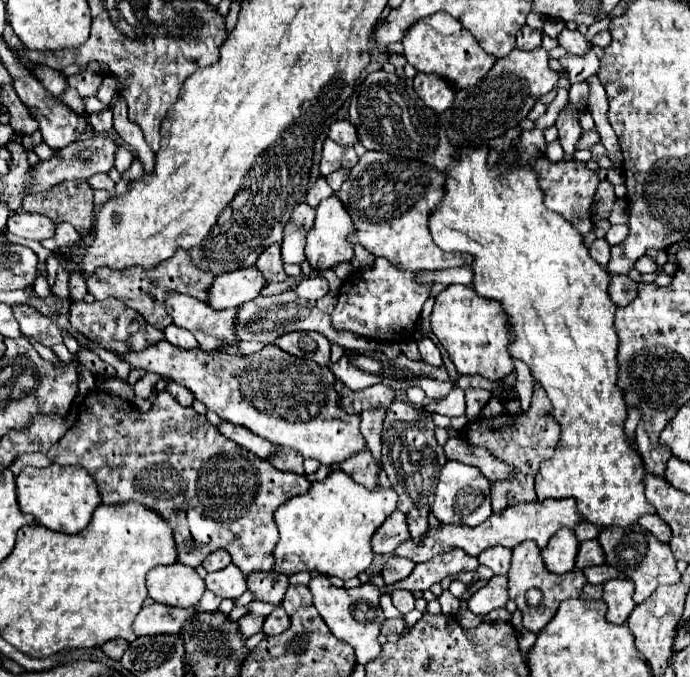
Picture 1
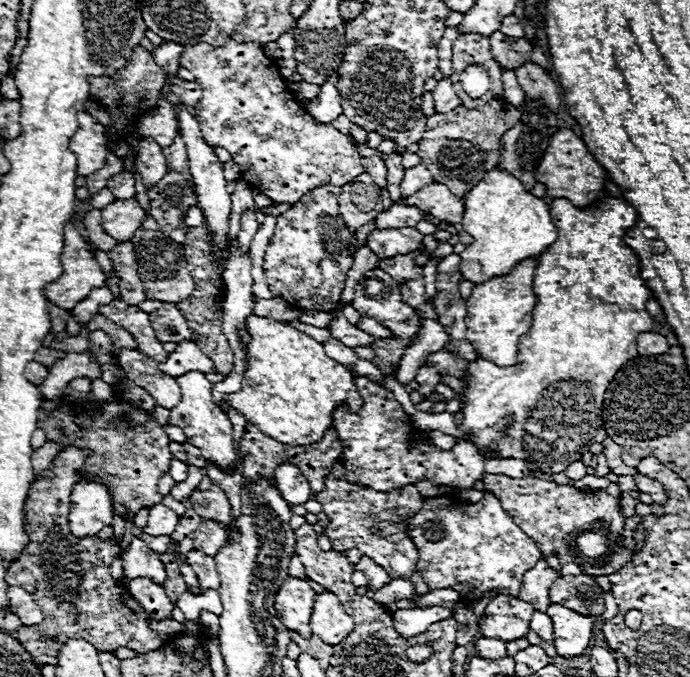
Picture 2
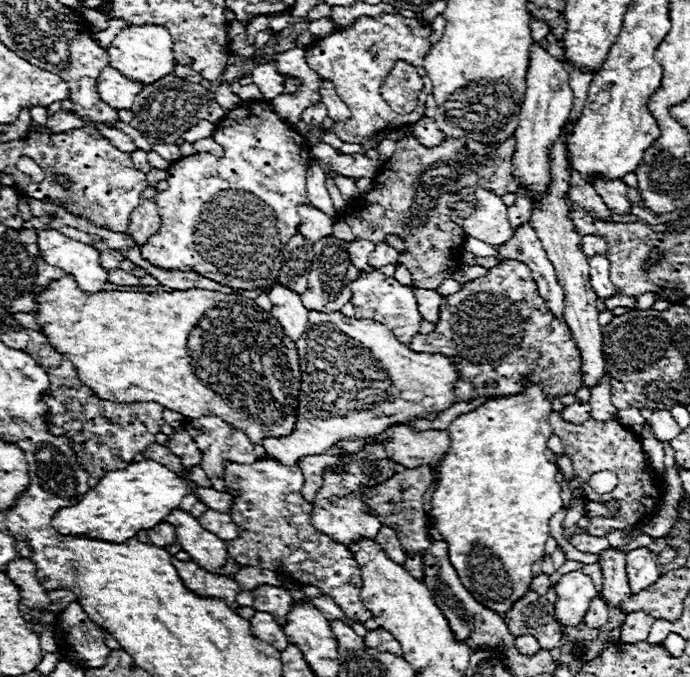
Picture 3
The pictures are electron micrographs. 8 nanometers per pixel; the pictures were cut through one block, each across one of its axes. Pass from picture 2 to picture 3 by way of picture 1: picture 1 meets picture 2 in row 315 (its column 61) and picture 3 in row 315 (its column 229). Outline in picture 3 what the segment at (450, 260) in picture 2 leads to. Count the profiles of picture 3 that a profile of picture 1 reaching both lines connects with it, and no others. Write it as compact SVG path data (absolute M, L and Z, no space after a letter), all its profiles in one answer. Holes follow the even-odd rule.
M504 260L502 264L490 268L486 276L464 282L456 294L444 296L440 304L440 318L436 322L436 328L430 334L412 336L408 348L412 348L414 352L440 352L442 356L448 356L452 362L468 360L472 364L488 364L488 366L516 364L520 372L534 370L534 380L542 384L544 392L550 398L556 398L560 394L562 396L574 394L582 384L582 376L580 376L582 360L574 344L572 332L566 326L566 322L560 322L550 314L546 302L538 296L536 282L530 274L530 268L520 260Z

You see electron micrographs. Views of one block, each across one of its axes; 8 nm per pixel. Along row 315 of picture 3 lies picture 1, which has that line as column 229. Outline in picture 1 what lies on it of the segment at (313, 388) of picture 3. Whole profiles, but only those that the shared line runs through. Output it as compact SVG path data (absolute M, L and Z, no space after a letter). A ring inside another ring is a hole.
M168 292L166 296L166 312L172 316L172 322L180 328L186 328L194 334L202 350L218 350L224 344L236 344L234 338L234 316L230 310L212 310L202 300L194 296Z

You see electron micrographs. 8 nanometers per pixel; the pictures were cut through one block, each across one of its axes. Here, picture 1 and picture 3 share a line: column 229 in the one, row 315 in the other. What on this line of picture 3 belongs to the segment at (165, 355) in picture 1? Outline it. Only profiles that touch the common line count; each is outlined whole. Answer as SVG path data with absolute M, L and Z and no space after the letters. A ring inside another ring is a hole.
M380 270L374 272L364 272L354 284L352 284L352 304L356 310L356 318L372 318L380 324L386 324L396 340L402 344L410 344L412 336L420 328L422 314L418 312L416 298L412 294L410 286L402 286L398 280L384 276Z

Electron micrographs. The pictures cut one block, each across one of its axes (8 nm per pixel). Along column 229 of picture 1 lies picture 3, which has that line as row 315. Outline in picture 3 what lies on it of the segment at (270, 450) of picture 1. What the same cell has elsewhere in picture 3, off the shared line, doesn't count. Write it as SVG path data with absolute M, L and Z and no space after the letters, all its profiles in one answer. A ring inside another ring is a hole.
M412 286L412 292L418 300L418 310L420 310L422 318L428 320L428 322L436 322L438 320L438 306L440 306L442 296L436 290L416 288L416 286Z

